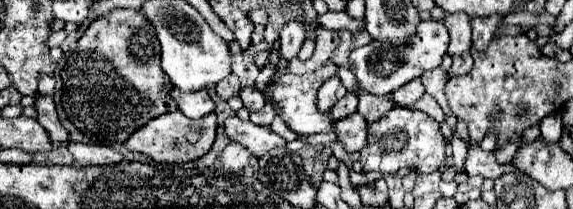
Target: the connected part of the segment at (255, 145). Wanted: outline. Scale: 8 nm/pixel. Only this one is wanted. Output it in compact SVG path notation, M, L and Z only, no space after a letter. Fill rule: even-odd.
M236 115L224 121L224 129L230 141L240 143L256 157L264 157L270 149L286 145L286 141L280 135L272 133L270 127L260 127L252 121L242 121Z

